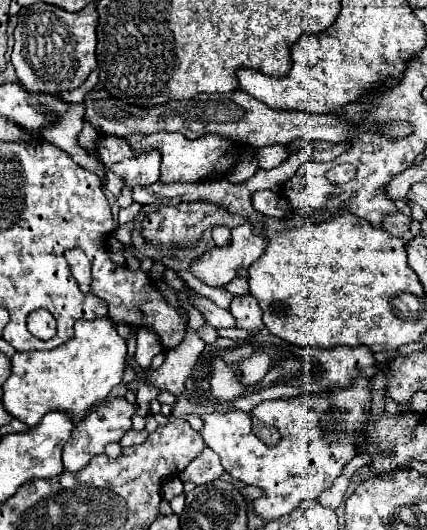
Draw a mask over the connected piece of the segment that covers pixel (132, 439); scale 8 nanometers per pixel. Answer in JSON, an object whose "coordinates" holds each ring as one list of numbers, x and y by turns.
{"coordinates":[[131,429,131,431,129,431,129,435,127,435,127,437,123,437,119,443,121,443,123,447,139,445,139,443,143,443,147,437,149,437,149,433,147,433,147,431,135,431,135,429]]}

